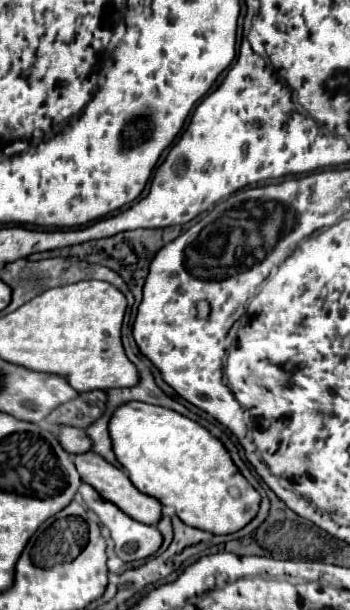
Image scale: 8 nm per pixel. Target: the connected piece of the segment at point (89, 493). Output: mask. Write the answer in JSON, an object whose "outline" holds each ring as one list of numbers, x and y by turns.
{"outline":[[81,484,79,494,83,496,87,508,93,510,103,526,109,530,115,542,115,554,123,562,143,560,159,550,163,536,155,526,133,520,115,504,103,500,89,484]]}

